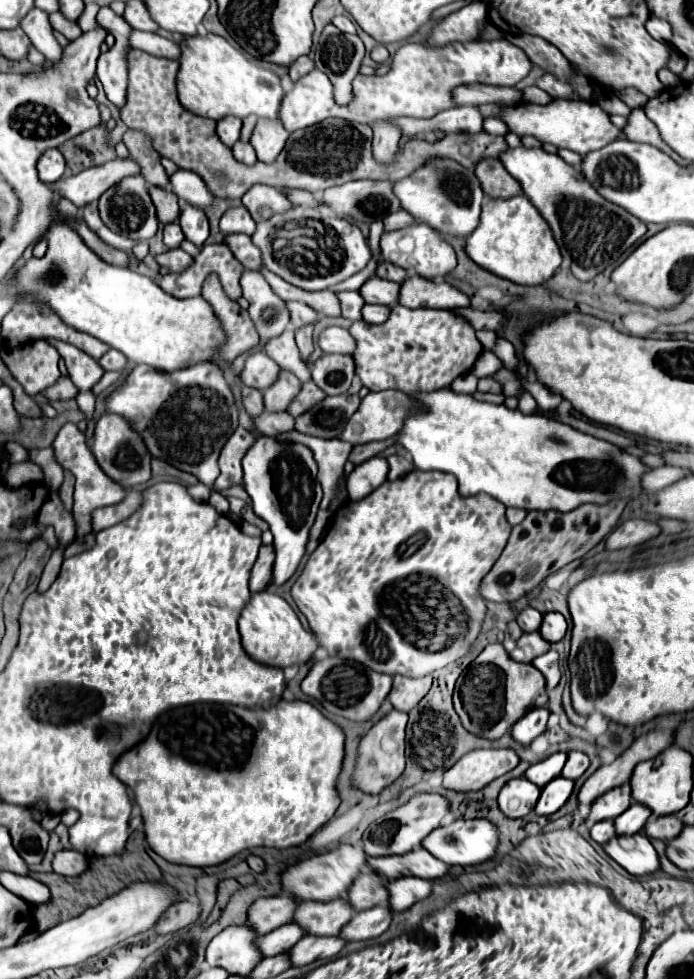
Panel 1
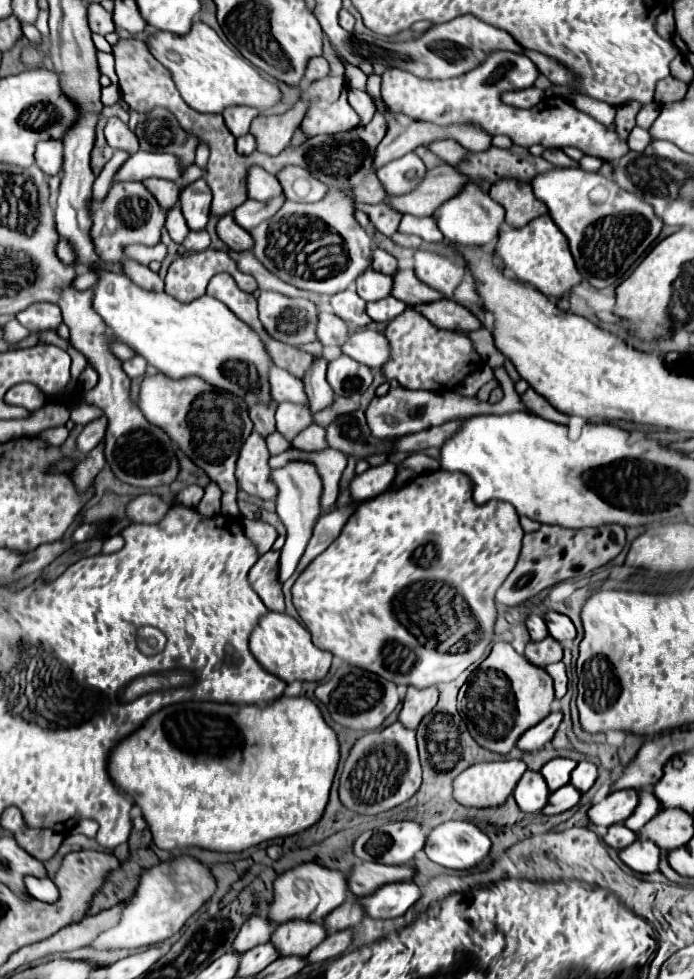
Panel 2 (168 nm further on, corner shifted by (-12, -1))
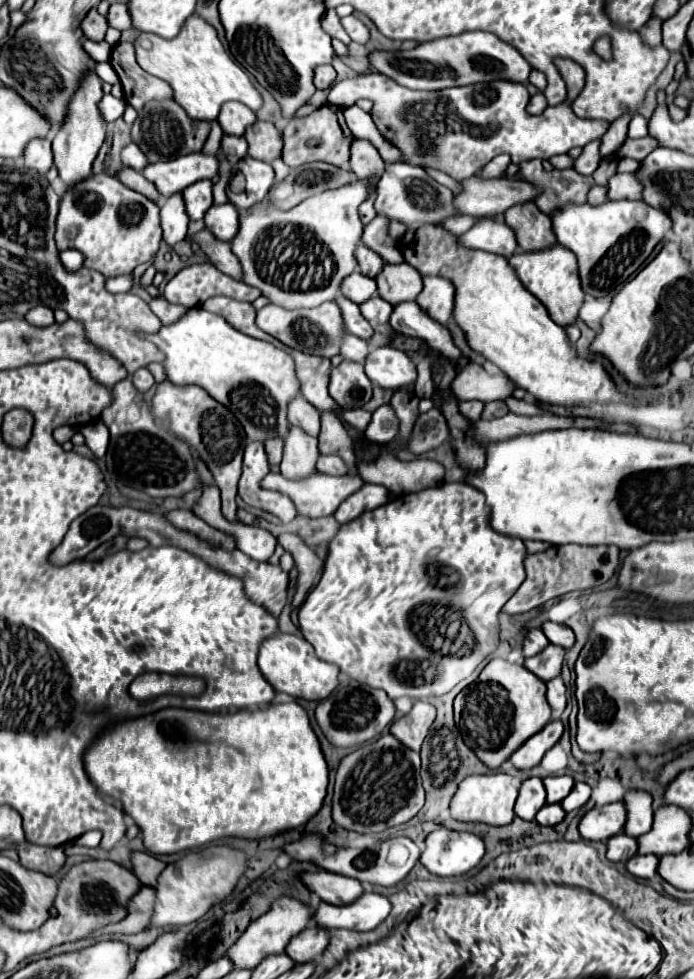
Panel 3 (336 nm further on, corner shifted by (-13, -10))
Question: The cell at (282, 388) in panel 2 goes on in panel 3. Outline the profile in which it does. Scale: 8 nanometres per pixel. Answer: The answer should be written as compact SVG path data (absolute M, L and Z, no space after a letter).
M297 396L289 402L289 422L303 428L311 436L317 436L321 426L321 412L313 408L303 396Z

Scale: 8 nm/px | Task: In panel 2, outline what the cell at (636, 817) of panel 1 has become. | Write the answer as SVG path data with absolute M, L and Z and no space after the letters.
M642 793L636 811L624 821L624 825L626 825L630 831L638 833L638 831L640 831L640 829L642 829L658 811L660 811L658 799L656 799L652 793Z

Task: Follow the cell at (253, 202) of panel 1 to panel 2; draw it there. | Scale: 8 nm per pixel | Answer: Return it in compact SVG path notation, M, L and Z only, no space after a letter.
M252 167L248 173L248 197L256 201L268 201L284 195L280 181L260 167Z

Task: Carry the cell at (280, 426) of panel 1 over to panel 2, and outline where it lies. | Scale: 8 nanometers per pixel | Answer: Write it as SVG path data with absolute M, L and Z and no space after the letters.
M312 423L310 427L306 427L304 431L300 431L300 435L296 435L296 439L292 439L292 447L298 447L302 451L320 451L326 449L326 441L324 441L324 427Z

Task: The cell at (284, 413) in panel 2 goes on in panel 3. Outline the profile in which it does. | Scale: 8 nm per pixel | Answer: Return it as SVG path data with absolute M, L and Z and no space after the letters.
M291 426L285 438L285 452L281 460L281 474L289 480L299 480L317 472L317 438L311 438L301 428Z

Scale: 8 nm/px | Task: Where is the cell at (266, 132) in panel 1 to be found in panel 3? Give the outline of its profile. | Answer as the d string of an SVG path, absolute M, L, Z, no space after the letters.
M255 122L245 130L245 140L249 144L247 154L251 158L263 160L263 162L273 162L283 148L281 136L277 128L271 122Z

